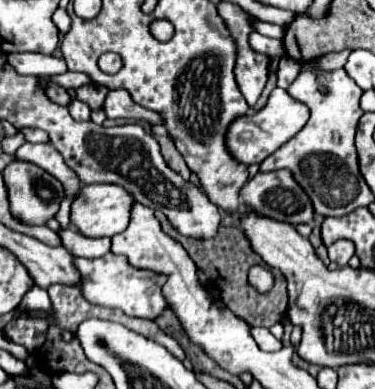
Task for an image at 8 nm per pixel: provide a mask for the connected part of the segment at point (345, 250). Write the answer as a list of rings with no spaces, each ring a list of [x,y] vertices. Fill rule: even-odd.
[[[338,240],[328,248],[330,262],[336,262],[338,266],[346,266],[352,256],[354,256],[354,244],[348,240]]]

